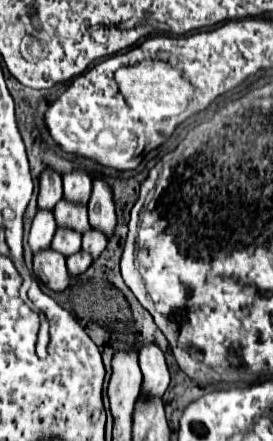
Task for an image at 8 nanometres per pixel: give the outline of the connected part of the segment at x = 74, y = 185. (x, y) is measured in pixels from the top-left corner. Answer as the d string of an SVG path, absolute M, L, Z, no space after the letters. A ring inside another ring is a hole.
M74 170L64 174L64 198L74 204L88 204L92 192L92 180L86 172Z

